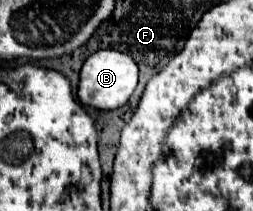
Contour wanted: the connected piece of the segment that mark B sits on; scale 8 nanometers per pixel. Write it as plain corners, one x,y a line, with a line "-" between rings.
96,51
92,53
82,69
80,69
80,81
78,81
78,99
84,107
92,107
98,111
112,111
128,103
130,99
130,87
136,87
138,83
138,65
134,59
120,51

